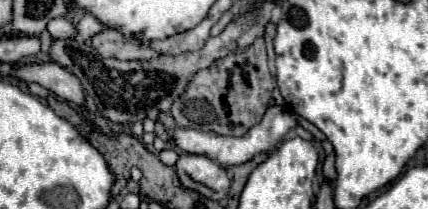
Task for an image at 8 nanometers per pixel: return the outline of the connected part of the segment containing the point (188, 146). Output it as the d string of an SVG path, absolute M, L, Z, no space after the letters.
M271 105L263 117L263 121L255 127L251 127L251 131L247 131L247 135L241 135L241 137L227 137L227 135L211 135L211 131L199 131L199 129L193 129L193 127L179 127L175 123L175 119L171 117L171 113L167 115L159 115L157 119L169 133L169 137L173 139L173 143L177 145L179 151L183 153L197 153L197 155L205 155L217 163L221 163L223 167L233 167L233 165L243 165L247 161L251 161L255 155L259 153L267 153L267 151L273 151L275 145L291 131L295 129L299 123L297 123L297 115L289 109L289 107L277 107L277 105Z

